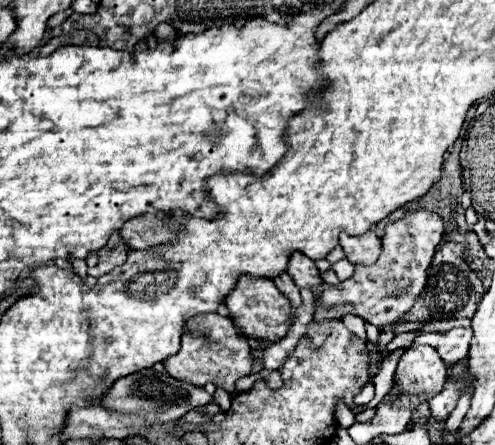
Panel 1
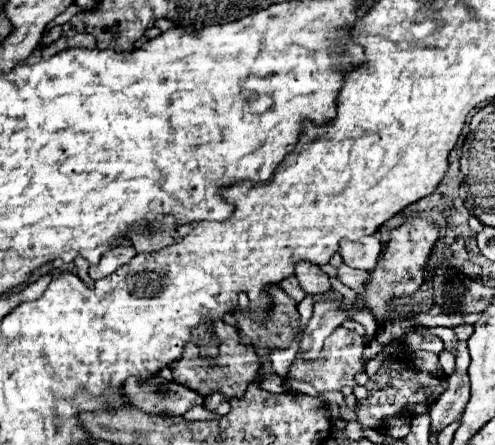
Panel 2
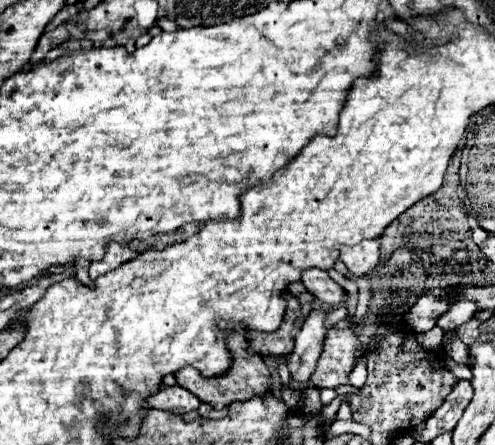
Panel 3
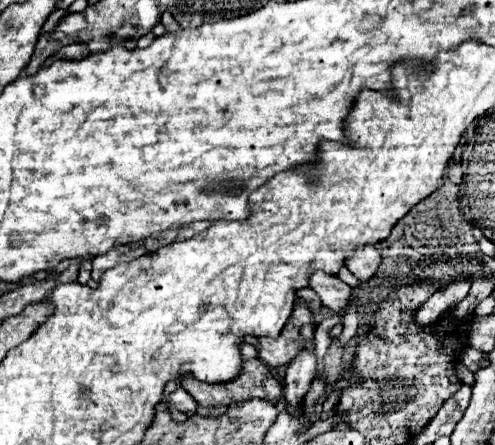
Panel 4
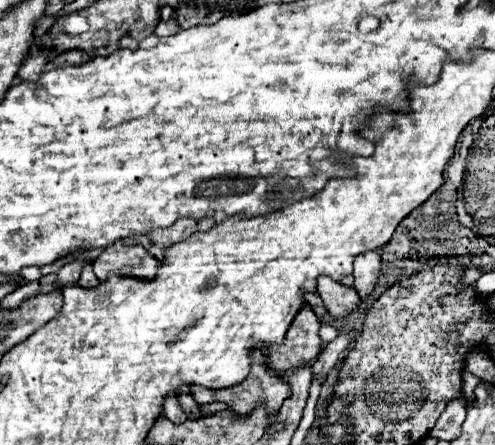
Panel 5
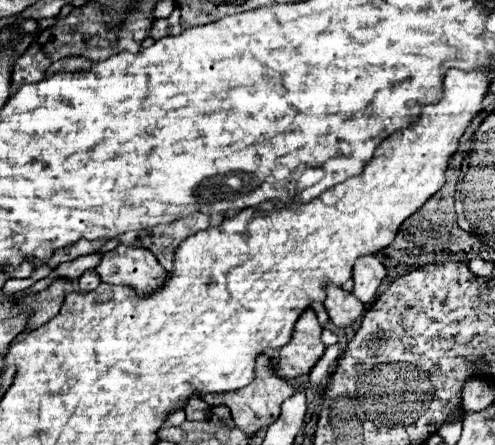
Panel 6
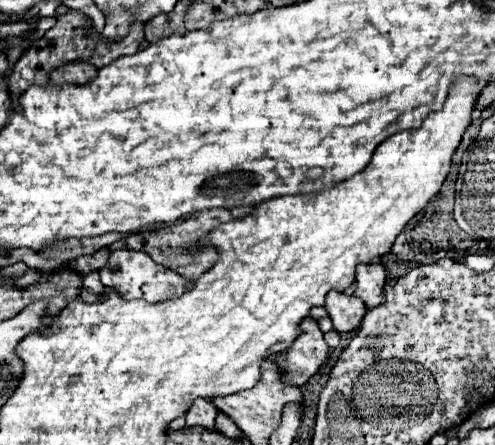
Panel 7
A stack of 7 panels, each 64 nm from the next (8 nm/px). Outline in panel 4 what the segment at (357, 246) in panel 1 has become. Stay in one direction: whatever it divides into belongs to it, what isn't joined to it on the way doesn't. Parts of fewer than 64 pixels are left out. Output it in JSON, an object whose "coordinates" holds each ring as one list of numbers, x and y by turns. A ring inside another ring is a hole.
{"coordinates":[[366,244,360,246,352,252,352,256,346,260,346,268,360,280,360,282,368,282,376,268,380,264,380,250,374,244]]}

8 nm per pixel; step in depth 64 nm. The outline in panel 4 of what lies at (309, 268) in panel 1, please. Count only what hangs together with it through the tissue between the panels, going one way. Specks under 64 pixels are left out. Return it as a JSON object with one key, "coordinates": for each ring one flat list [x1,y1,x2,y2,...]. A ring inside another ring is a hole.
{"coordinates":[[322,270,314,272,308,280,310,288,320,296,322,304,328,306,334,312,340,312,342,308,348,306,350,298,352,298,352,288,348,284,344,284,340,278,330,276]]}

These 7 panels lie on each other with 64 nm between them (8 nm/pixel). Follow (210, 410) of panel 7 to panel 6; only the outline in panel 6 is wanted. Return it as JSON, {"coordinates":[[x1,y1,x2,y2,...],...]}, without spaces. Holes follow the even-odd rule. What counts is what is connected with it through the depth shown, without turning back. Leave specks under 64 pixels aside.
{"coordinates":[[190,396,188,402,186,402,186,406,184,406,184,412,188,414,188,420,206,420,210,408,198,396]]}

